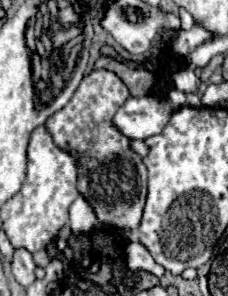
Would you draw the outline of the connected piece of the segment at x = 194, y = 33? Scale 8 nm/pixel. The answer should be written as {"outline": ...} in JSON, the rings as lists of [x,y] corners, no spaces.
{"outline":[[[194,24],[190,30],[180,30],[176,34],[176,38],[172,40],[172,50],[180,56],[188,56],[196,46],[200,46],[206,40],[212,40],[212,32],[200,28],[198,24]]]}

